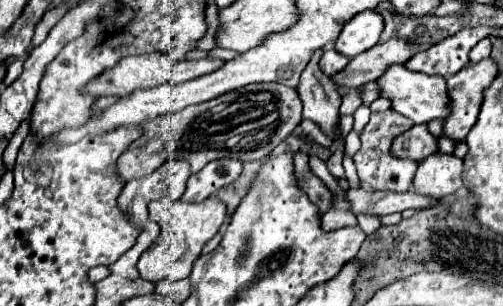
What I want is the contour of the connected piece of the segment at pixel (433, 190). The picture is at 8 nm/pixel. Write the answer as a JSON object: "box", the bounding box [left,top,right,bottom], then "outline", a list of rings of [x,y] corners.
{"box":[414,153,462,197],"outline":[[[434,153],[420,161],[414,191],[428,197],[446,197],[462,187],[462,159],[454,155]]]}

